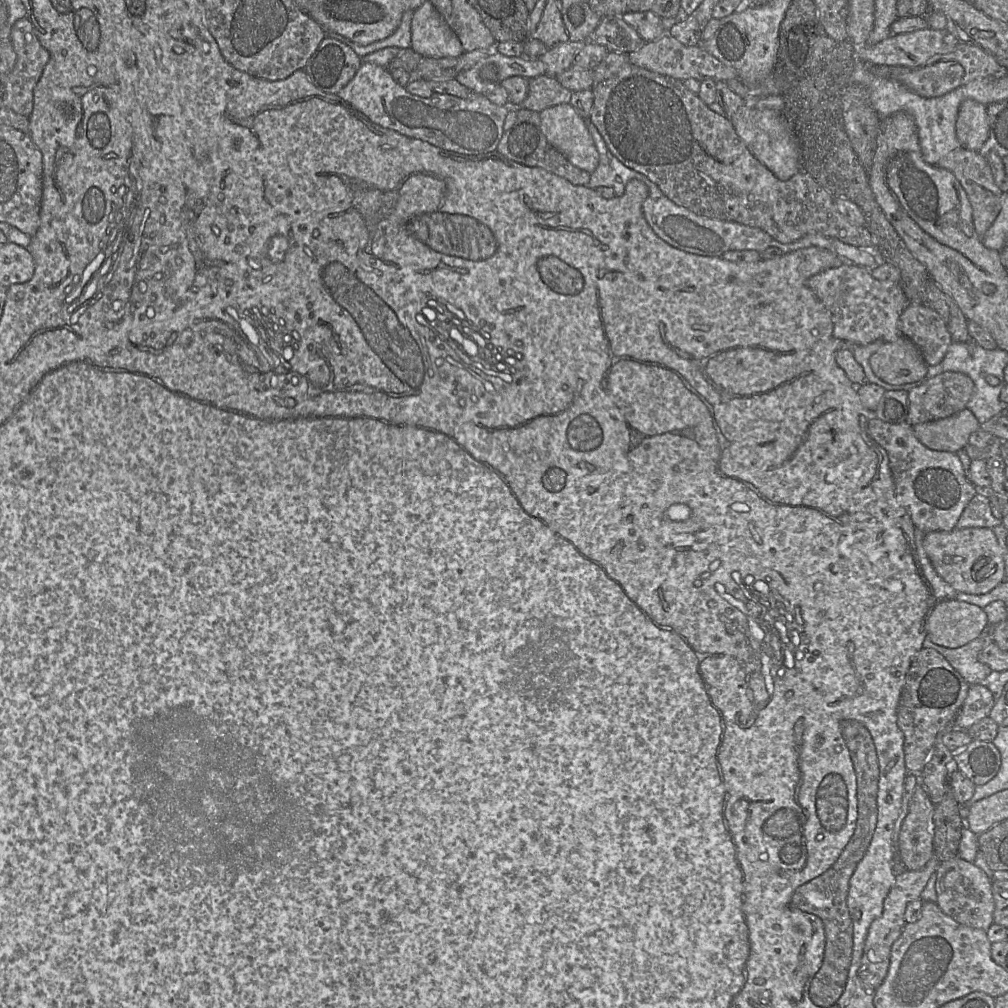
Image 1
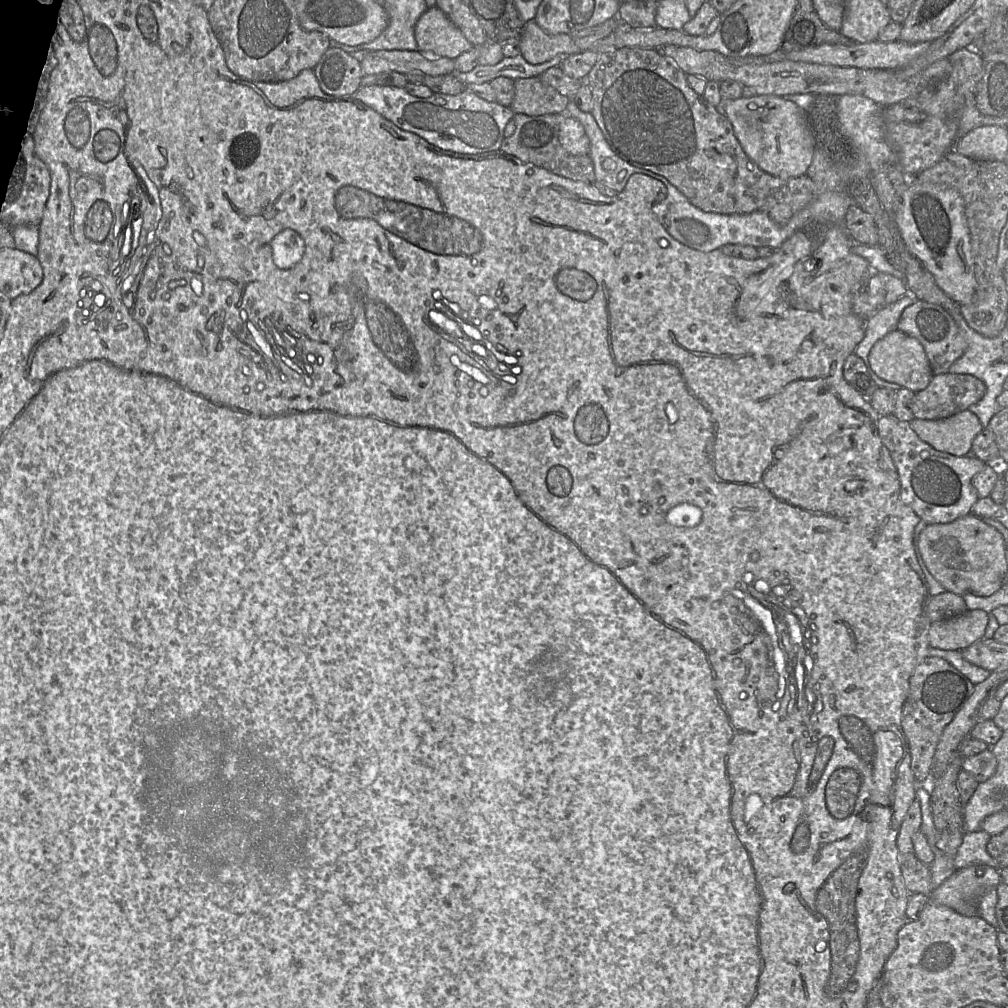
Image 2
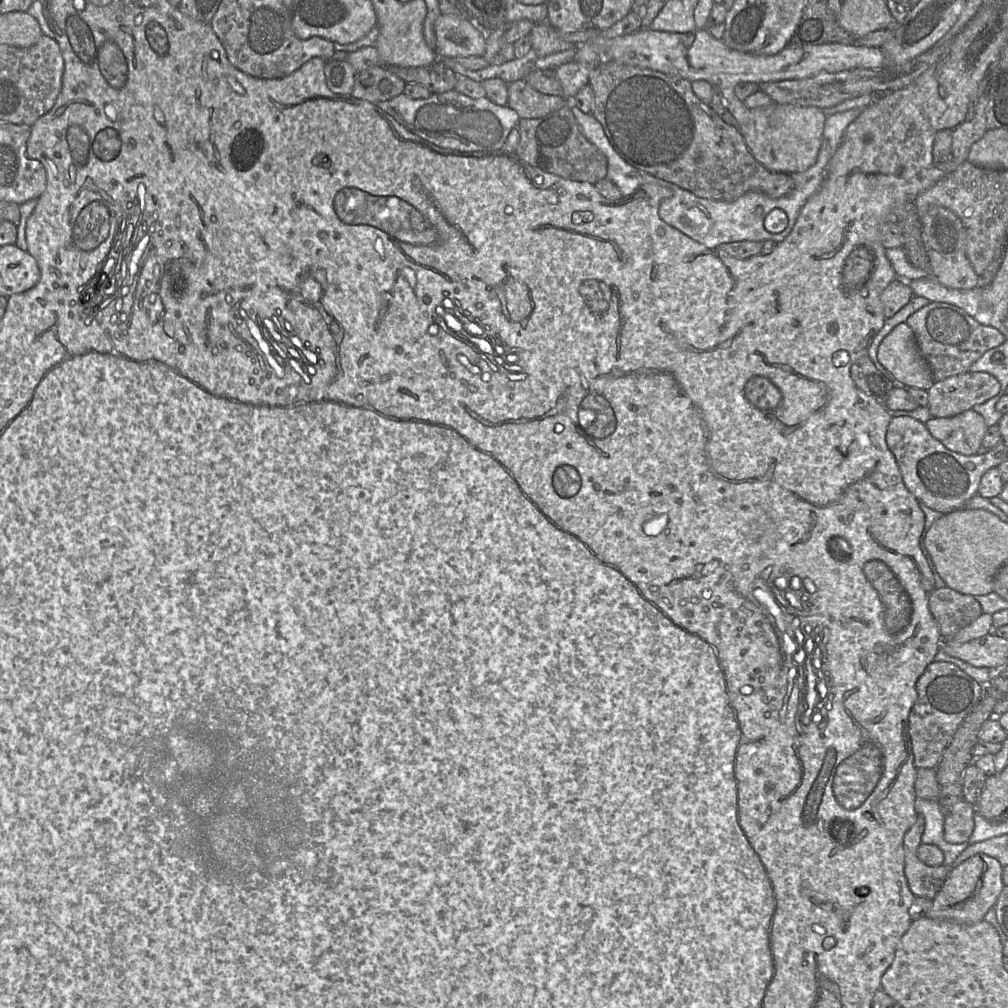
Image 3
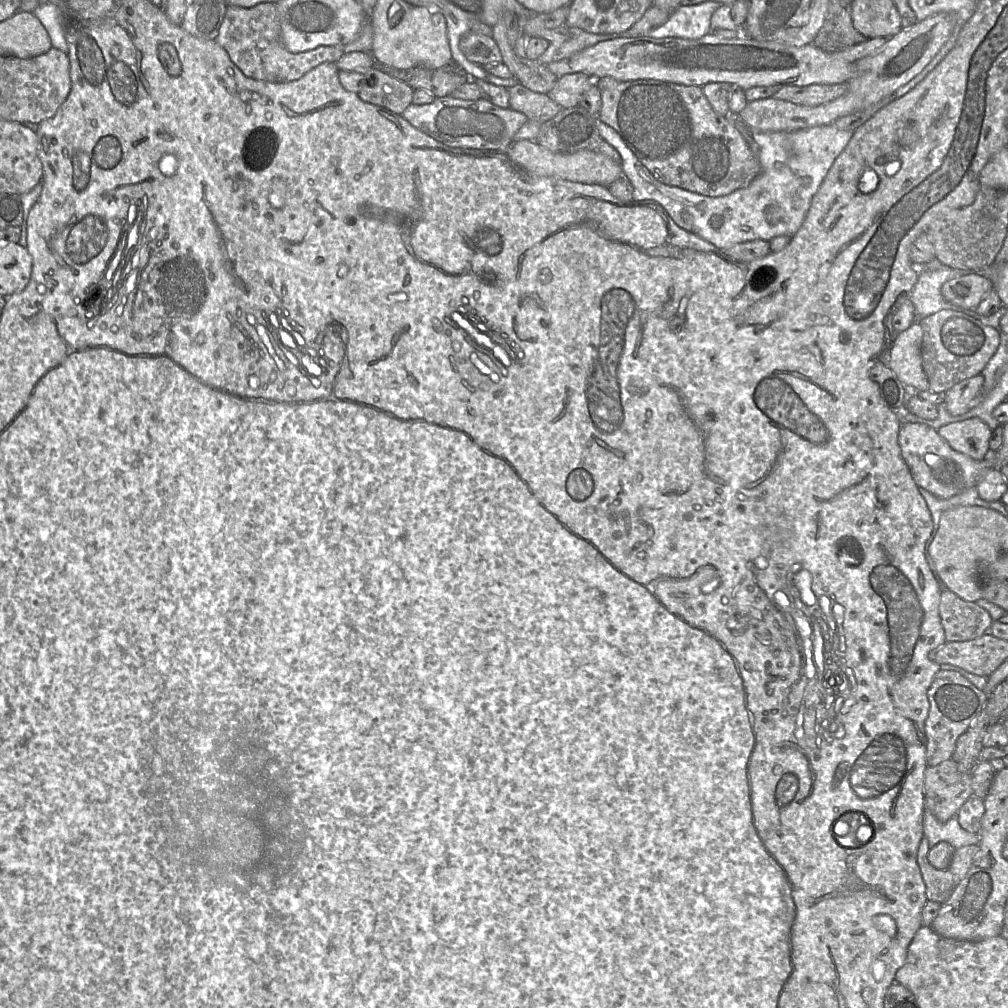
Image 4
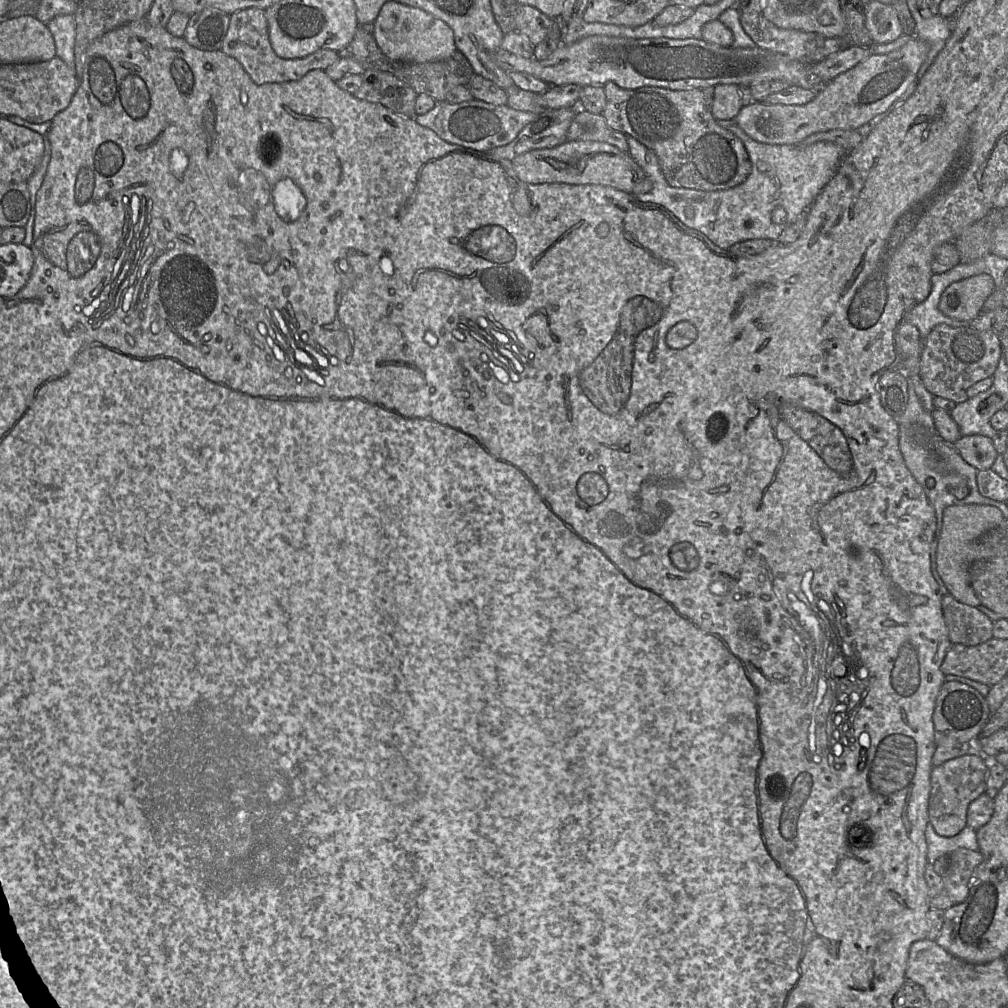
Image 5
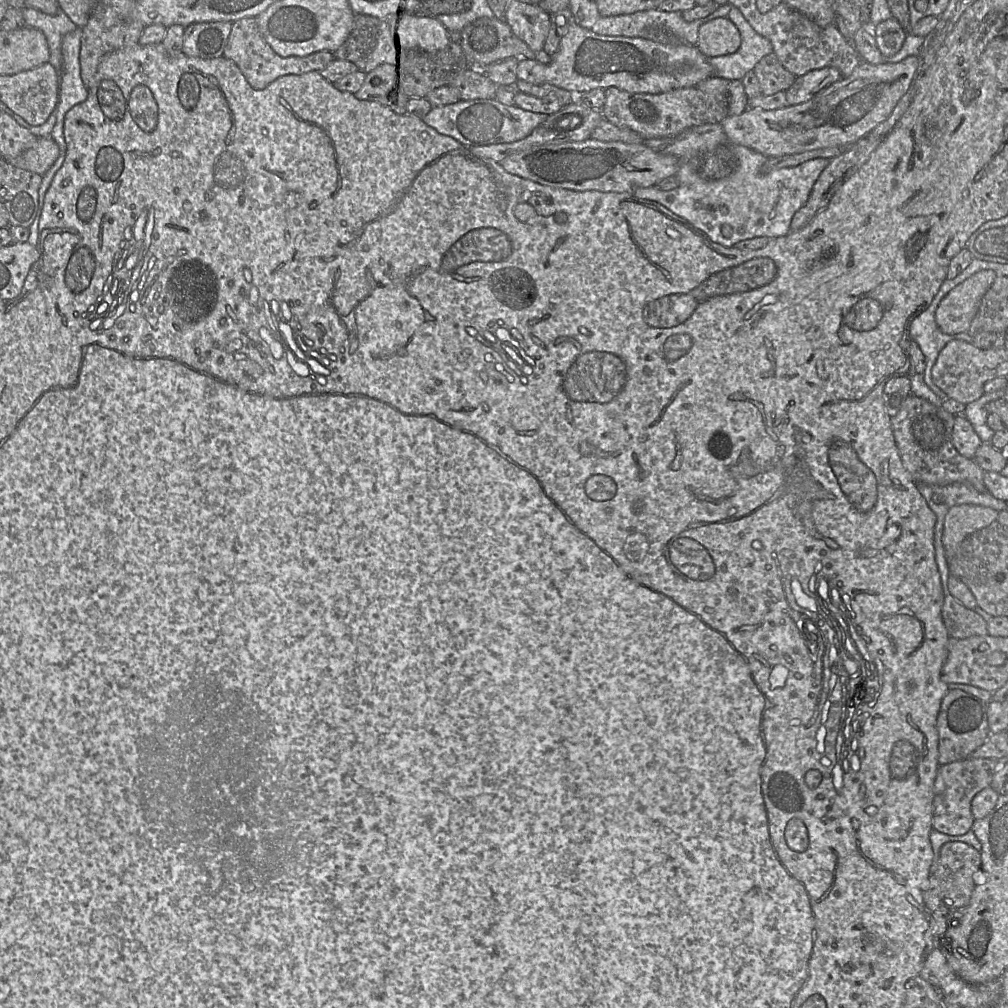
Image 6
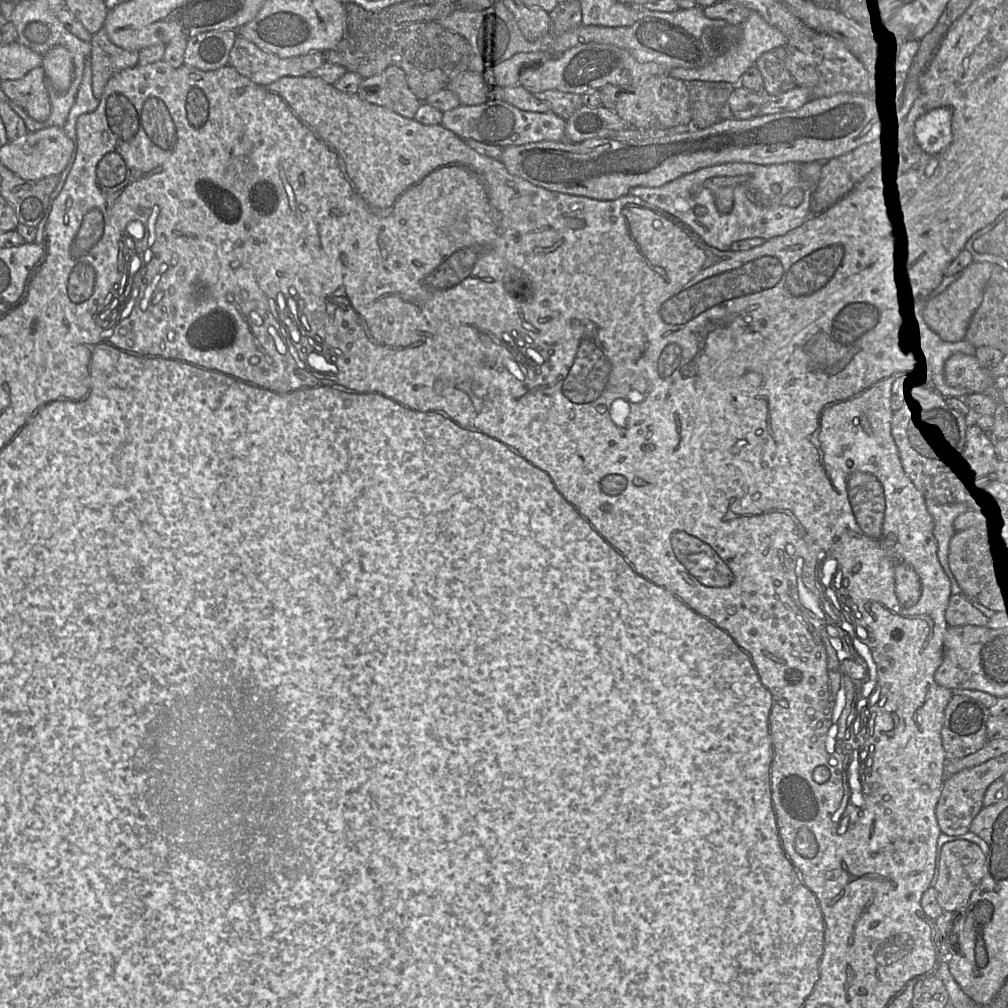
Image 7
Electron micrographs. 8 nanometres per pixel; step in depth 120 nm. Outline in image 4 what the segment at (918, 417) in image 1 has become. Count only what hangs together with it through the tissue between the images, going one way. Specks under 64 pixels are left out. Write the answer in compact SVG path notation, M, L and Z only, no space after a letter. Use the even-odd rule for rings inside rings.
M981 374L955 384L943 394L943 404L952 416L960 416L983 400L983 386L985 379Z

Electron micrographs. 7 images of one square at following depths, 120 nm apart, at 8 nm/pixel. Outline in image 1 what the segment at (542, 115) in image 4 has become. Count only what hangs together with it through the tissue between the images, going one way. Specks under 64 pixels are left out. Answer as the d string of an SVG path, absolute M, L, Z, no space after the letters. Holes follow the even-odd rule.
M541 75L529 79L528 95L518 107L540 113L546 108L569 103L572 93L571 90L562 86L555 77Z

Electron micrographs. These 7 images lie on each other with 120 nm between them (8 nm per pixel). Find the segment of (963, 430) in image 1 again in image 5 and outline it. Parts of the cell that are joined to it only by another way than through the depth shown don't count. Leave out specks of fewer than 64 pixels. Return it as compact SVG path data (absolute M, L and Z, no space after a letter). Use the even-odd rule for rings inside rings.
M962 435L953 446L978 471L992 468L998 456L993 440L984 435Z

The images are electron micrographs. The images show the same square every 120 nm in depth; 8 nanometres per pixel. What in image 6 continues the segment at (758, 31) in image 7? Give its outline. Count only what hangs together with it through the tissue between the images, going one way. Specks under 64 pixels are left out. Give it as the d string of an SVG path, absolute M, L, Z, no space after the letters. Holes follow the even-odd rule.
M732 6L727 18L739 31L741 43L732 54L708 58L713 67L713 76L724 79L741 80L764 57L773 53L772 43L758 34L741 11Z

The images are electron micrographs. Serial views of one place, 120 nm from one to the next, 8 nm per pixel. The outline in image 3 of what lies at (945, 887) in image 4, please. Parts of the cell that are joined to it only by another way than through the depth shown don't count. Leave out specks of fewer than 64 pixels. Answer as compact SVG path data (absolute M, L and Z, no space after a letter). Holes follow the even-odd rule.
M924 817L917 819L903 838L905 855L904 873L908 886L915 897L933 899L943 886L950 868L945 865L928 866L918 857L918 847L922 843Z

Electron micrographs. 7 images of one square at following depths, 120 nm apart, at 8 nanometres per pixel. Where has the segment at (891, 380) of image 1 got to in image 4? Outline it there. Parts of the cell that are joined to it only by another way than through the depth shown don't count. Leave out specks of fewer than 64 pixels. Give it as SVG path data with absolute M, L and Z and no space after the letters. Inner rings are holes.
M918 322L896 335L891 343L888 367L912 392L929 391L929 382L922 363L923 331Z

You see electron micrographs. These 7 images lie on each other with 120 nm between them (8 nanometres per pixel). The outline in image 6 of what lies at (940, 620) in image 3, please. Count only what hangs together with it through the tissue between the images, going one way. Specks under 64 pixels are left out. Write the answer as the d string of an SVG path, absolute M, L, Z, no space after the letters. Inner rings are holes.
M951 594L944 595L942 619L952 638L964 639L988 634L987 621L972 609L958 602Z

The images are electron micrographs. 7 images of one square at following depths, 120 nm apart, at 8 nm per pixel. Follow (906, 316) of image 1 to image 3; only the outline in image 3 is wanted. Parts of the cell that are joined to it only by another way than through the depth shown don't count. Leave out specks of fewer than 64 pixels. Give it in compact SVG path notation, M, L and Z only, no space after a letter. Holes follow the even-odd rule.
M930 302L913 313L905 323L914 332L935 381L969 372L970 366L986 351L1005 342L1005 337L997 329L980 324L964 310L946 303Z

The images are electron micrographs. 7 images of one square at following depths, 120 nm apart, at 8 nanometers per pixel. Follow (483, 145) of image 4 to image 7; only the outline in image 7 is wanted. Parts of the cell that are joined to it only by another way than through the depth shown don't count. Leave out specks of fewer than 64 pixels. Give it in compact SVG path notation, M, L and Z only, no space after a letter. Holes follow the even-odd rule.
M488 99L478 105L460 105L442 114L441 125L463 140L473 139L502 148L544 140L565 141L566 120L552 111L546 113L521 110L505 100Z

